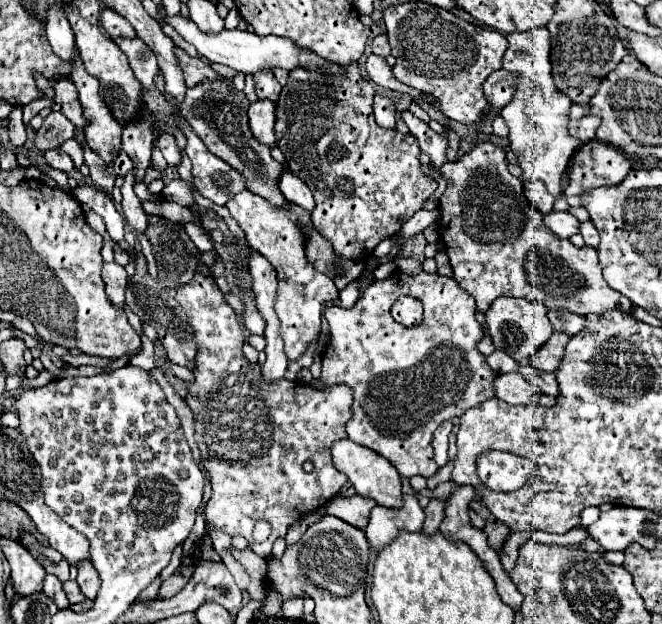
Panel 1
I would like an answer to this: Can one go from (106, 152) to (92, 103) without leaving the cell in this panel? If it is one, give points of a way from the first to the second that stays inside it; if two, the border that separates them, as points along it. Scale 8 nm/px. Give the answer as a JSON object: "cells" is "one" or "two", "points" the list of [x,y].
{"cells":"one","points":[[103,128]]}

